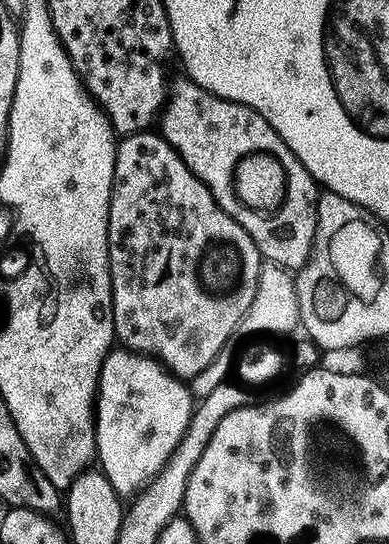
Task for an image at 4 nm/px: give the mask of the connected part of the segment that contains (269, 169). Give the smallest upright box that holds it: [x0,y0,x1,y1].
[158,75,318,271]

